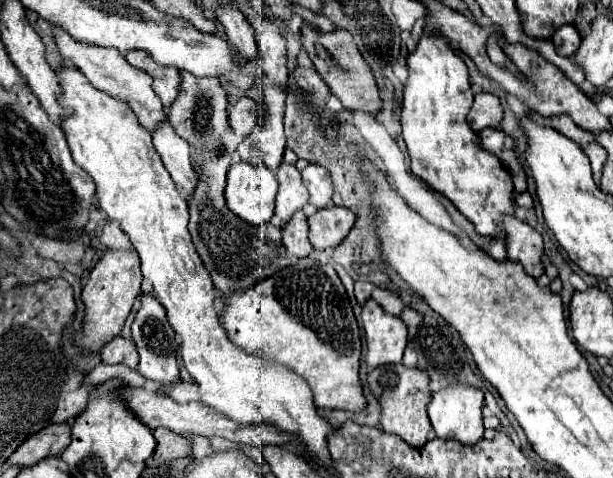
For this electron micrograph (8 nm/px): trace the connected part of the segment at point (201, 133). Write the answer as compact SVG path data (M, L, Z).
M187 71L181 73L183 83L179 97L169 107L169 121L189 145L191 145L191 161L193 165L201 165L211 159L221 149L221 133L229 129L227 125L227 95L217 77L195 77Z

